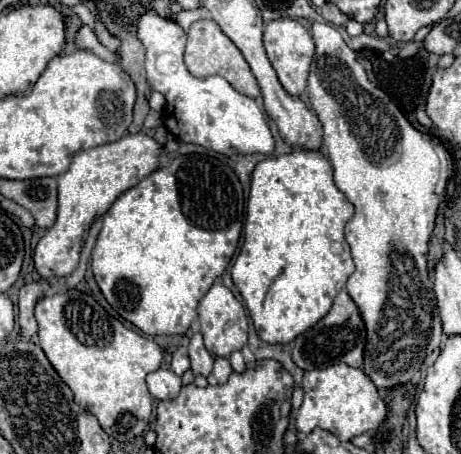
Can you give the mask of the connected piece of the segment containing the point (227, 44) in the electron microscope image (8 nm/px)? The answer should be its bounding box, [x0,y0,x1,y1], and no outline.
[185,21,259,97]

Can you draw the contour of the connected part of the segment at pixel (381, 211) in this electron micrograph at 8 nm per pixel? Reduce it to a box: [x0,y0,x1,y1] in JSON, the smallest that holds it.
[309,23,441,389]

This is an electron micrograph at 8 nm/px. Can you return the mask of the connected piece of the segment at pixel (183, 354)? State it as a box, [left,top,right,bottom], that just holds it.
[171,347,189,375]

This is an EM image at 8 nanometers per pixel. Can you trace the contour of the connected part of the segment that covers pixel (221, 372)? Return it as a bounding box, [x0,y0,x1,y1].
[211,357,231,385]

